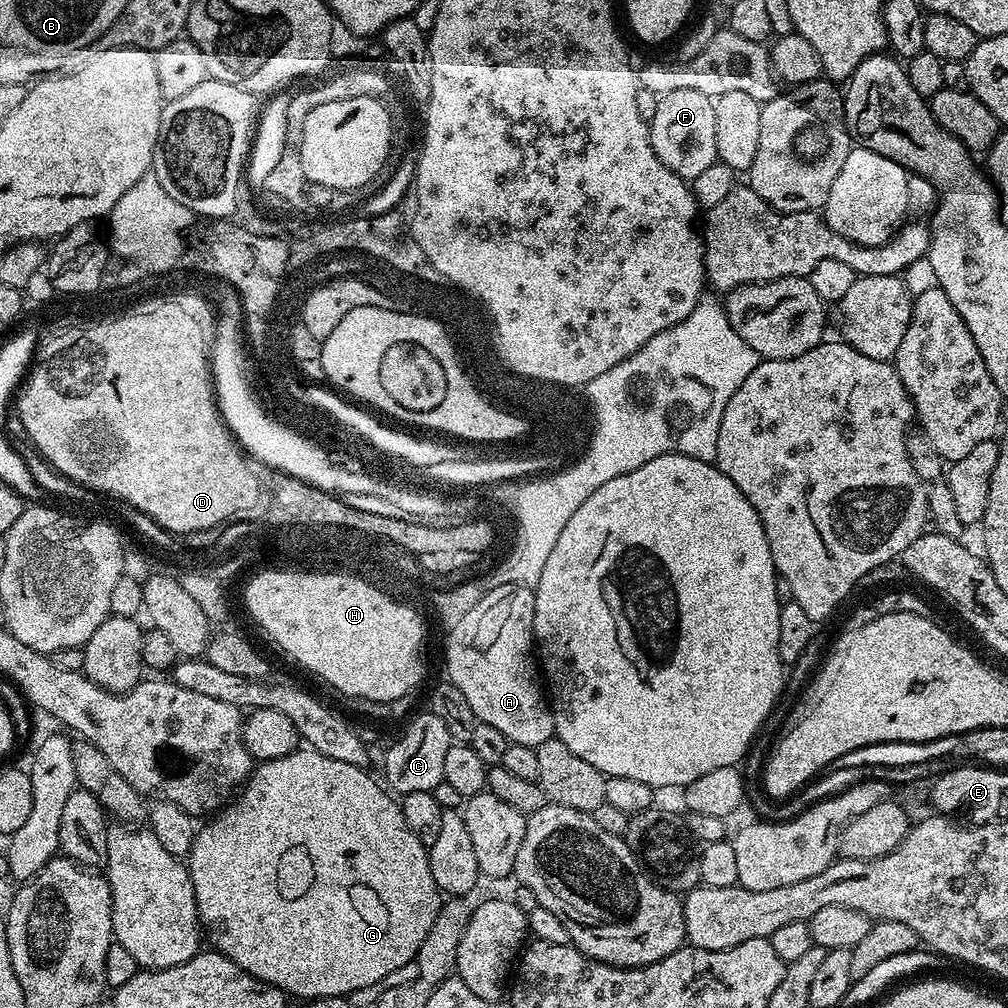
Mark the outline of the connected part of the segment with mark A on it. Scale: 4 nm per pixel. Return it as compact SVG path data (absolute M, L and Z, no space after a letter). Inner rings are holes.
M526 584L495 586L472 608L464 612L464 624L456 628L456 636L450 637L450 647L443 663L448 667L447 679L470 702L477 721L486 726L495 726L506 734L513 744L536 748L542 742L553 739L556 723L552 717L546 688L538 671L538 660L534 655L534 602L536 593Z

